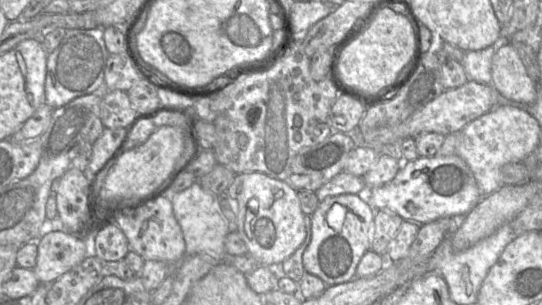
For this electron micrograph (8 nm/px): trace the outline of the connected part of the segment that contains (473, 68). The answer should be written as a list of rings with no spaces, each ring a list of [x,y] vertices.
[[[500,36],[494,44],[485,49],[466,51],[461,64],[464,67],[468,80],[492,84],[492,57],[499,47],[508,44],[508,42],[508,39]]]

